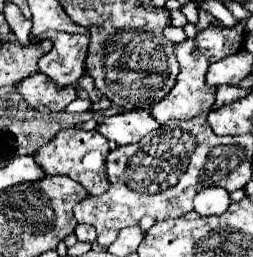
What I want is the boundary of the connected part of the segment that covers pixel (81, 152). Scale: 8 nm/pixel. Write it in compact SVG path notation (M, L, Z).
M79 127L59 131L49 143L39 147L33 155L35 163L49 175L69 175L77 183L81 183L91 195L101 195L107 191L109 181L105 177L105 159L109 153L109 143L99 135L99 131L83 131Z

